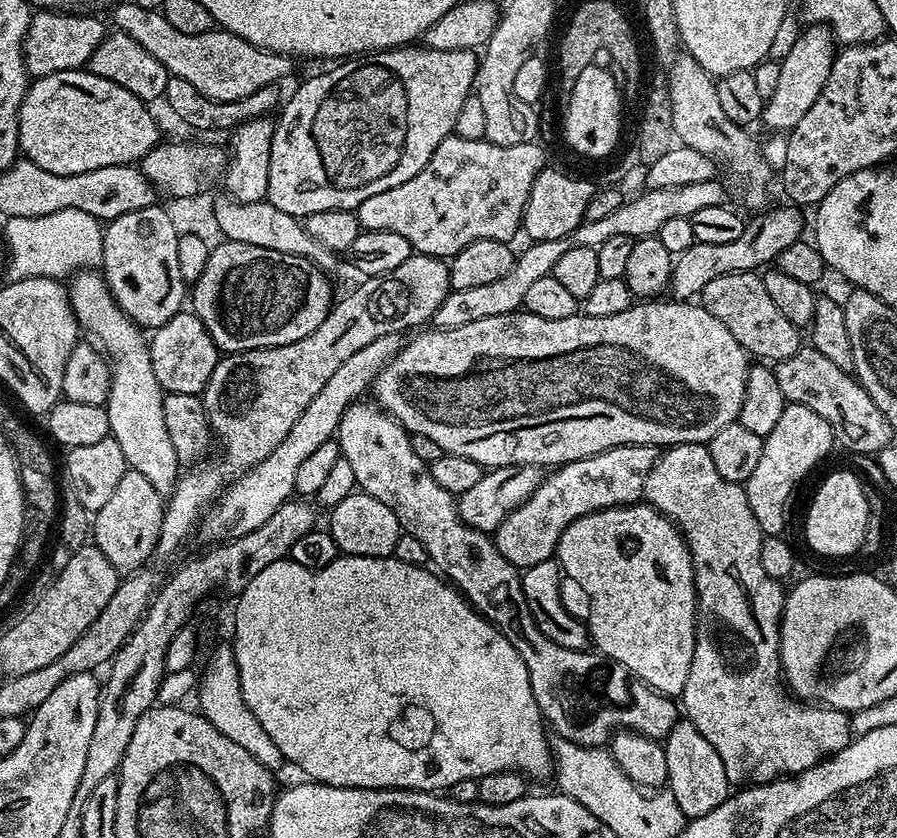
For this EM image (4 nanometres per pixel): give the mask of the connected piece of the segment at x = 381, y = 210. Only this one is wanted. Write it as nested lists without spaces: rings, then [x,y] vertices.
[[[455,134],[447,136],[438,146],[438,150],[434,150],[434,154],[430,154],[430,162],[426,162],[426,166],[422,166],[422,170],[418,170],[418,174],[414,178],[410,178],[410,182],[402,182],[402,186],[394,186],[394,190],[382,190],[382,194],[373,194],[371,198],[366,198],[366,202],[362,202],[355,208],[356,217],[360,220],[360,227],[364,230],[390,230],[394,234],[402,234],[402,238],[406,238],[410,242],[413,253],[416,254],[445,254],[444,252],[455,254],[475,240],[511,241],[513,239],[511,236],[515,232],[521,231],[526,202],[530,198],[530,186],[534,186],[534,178],[538,178],[538,174],[546,167],[544,152],[538,145],[539,143],[533,142],[518,146],[498,146],[486,139],[471,140]]]

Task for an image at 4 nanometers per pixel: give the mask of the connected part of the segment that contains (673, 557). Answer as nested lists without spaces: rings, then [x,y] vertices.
[[[637,502],[635,504],[623,504],[620,508],[607,508],[594,514],[586,514],[582,518],[575,520],[562,535],[560,544],[556,547],[555,559],[558,561],[563,575],[568,576],[588,595],[588,600],[592,603],[592,609],[586,615],[588,634],[595,651],[601,656],[609,656],[614,662],[626,666],[626,670],[639,678],[644,684],[648,684],[656,692],[661,692],[663,696],[680,698],[684,695],[686,678],[690,675],[690,662],[694,662],[694,642],[696,641],[696,583],[694,582],[694,566],[692,565],[692,555],[688,549],[688,544],[684,541],[683,534],[679,528],[663,516],[657,508],[652,507],[647,502]]]

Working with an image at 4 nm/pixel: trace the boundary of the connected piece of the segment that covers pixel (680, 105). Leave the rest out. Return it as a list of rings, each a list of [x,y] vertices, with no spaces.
[[[680,54],[667,65],[670,110],[672,111],[672,131],[681,145],[692,147],[701,154],[708,155],[721,169],[730,175],[744,180],[744,200],[752,210],[765,207],[764,191],[768,188],[768,179],[772,176],[772,168],[766,157],[760,153],[758,145],[752,141],[747,127],[730,122],[722,105],[718,102],[716,80],[693,56]]]

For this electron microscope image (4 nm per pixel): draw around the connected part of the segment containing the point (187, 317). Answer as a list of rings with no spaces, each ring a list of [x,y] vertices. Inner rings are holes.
[[[181,310],[170,318],[161,328],[151,333],[150,358],[154,366],[154,378],[158,378],[165,393],[190,394],[200,396],[204,387],[210,382],[210,374],[214,374],[214,366],[221,358],[221,351],[216,347],[214,338],[202,326],[200,319],[191,310]]]

